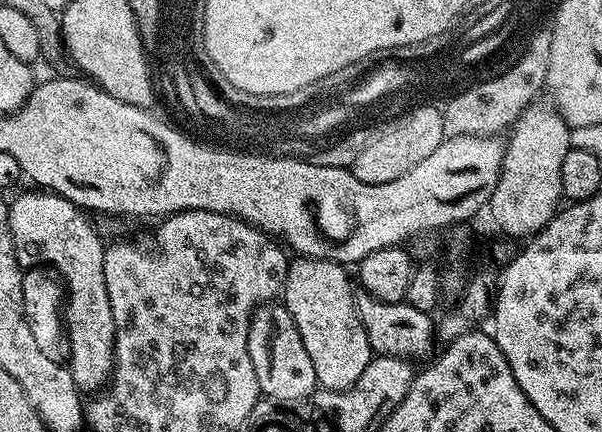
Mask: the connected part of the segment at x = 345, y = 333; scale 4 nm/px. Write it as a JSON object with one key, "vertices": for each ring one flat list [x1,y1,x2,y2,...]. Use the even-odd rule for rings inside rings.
{"vertices":[[297,255,285,270,283,304,291,319,295,319,299,335,303,335,303,347,307,347,307,355,311,355,321,389,350,389,375,356,357,314,352,284,350,270,337,261]]}

